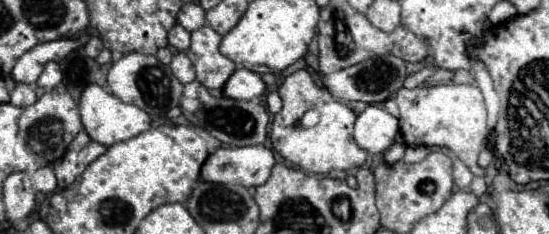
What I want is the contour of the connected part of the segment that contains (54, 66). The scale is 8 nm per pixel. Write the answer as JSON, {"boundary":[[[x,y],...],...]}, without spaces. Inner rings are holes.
{"boundary":[[[48,63],[48,65],[44,67],[44,71],[42,71],[42,75],[38,77],[36,85],[48,91],[48,89],[58,87],[60,81],[62,81],[62,69],[60,69],[60,65],[58,65],[58,63]]]}

